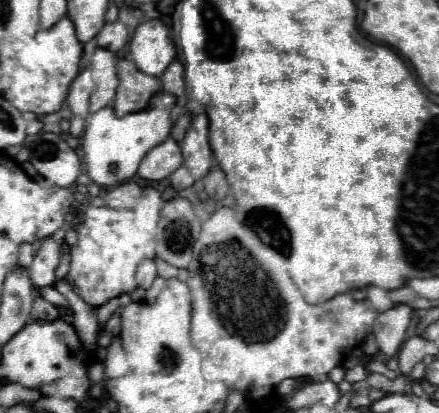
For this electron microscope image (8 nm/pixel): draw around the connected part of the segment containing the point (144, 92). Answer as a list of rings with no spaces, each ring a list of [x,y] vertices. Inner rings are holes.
[[[120,60],[116,70],[120,80],[114,98],[116,116],[126,116],[128,112],[140,112],[148,108],[150,98],[162,92],[158,78],[140,72],[130,60]]]

